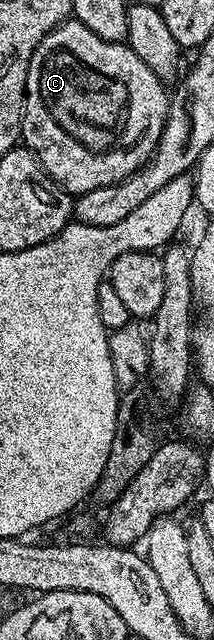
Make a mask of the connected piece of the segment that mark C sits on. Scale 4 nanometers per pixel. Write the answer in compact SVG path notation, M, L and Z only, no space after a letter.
M77 20L61 22L40 40L30 61L21 141L37 156L50 179L71 195L111 186L135 174L153 156L170 110L165 89L162 79L125 42L100 40L92 28Z

